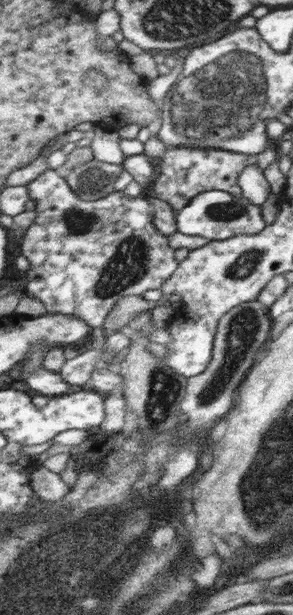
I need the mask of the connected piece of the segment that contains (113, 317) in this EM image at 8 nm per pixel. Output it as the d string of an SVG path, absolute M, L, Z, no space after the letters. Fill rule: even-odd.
M125 296L115 304L115 308L107 316L103 327L108 333L126 330L133 318L155 307L153 301L144 300L141 296Z

